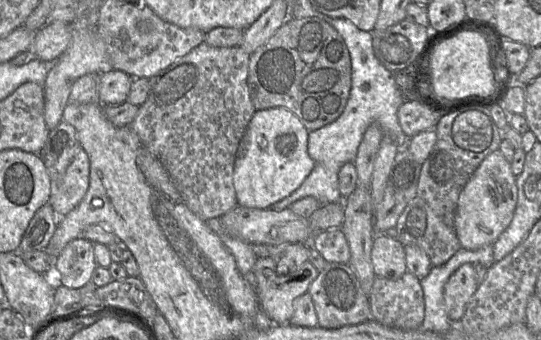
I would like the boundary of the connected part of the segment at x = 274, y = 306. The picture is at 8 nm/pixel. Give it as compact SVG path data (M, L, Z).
M271 257L257 258L253 272L256 277L259 307L274 324L288 324L294 312L294 302L308 292L319 271L309 262L301 264L287 275L279 275Z

